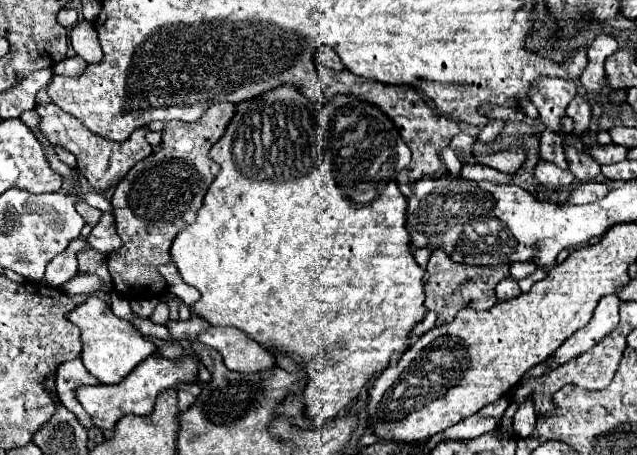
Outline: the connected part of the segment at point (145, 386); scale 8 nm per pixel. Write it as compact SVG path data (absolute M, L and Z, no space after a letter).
M183 355L179 359L165 359L165 357L147 357L125 381L119 385L95 385L95 387L81 387L77 389L77 399L85 407L85 411L91 415L93 423L97 423L101 429L115 429L117 421L125 415L149 415L153 411L153 405L159 397L159 393L167 389L179 389L185 383L193 383L199 373L199 359L193 355Z

